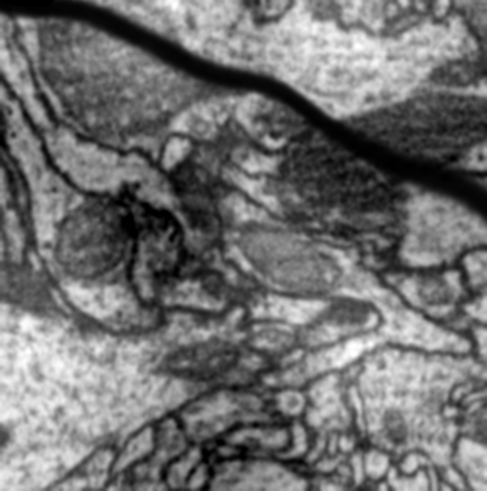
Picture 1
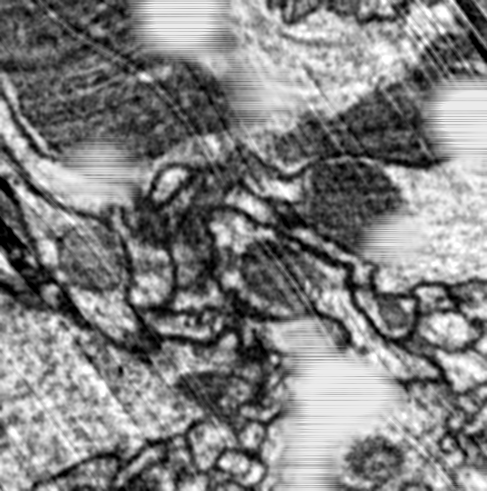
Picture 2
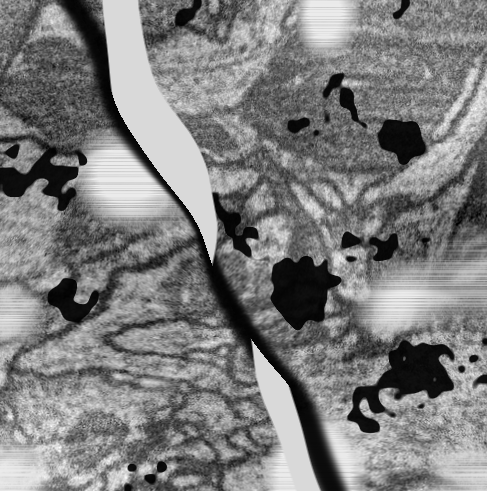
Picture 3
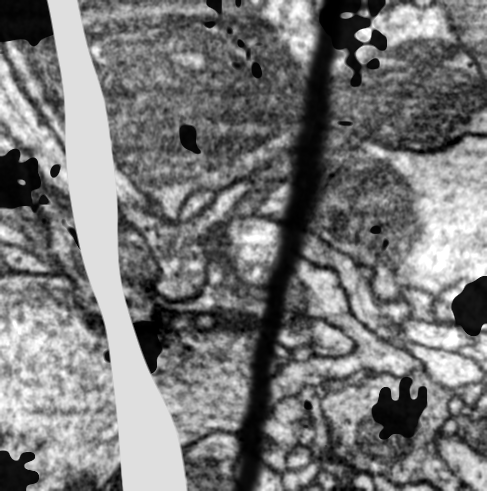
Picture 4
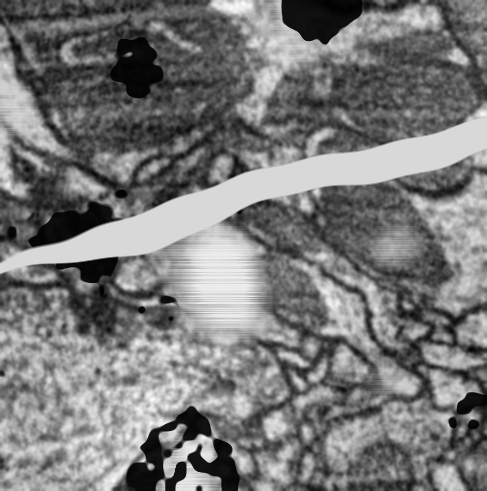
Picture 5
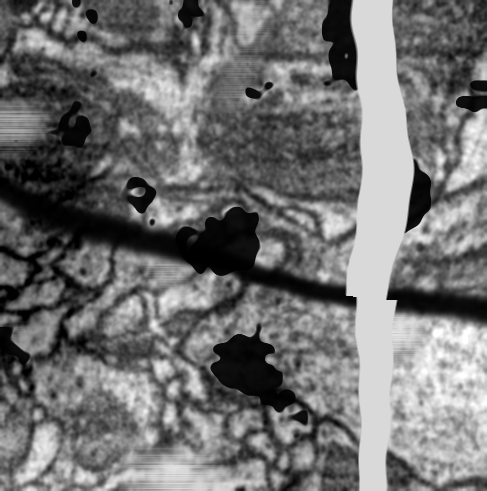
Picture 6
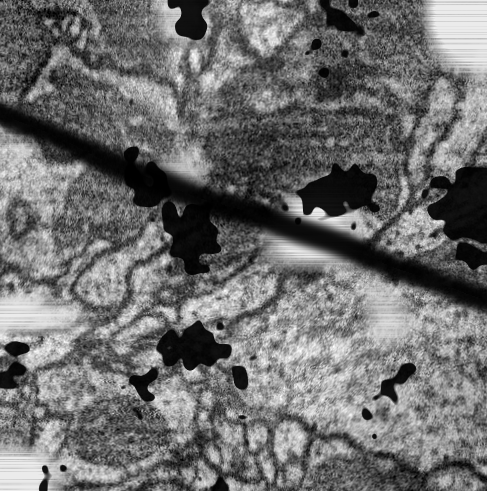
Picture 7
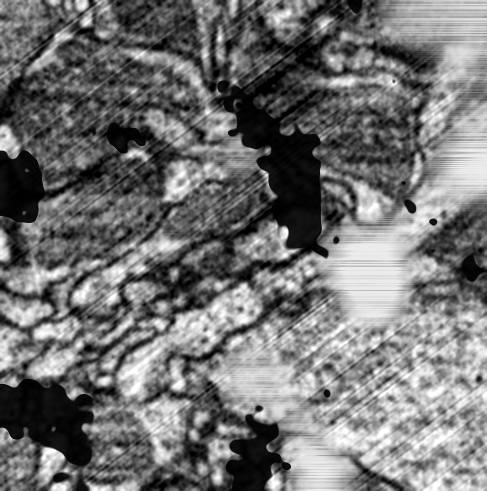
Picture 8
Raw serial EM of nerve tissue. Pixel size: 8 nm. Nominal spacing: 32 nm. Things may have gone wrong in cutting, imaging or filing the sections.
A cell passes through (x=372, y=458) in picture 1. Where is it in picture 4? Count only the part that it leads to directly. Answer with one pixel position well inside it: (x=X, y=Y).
(x=362, y=481)

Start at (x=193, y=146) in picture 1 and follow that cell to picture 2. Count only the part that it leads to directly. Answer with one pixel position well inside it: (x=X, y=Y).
(x=173, y=178)

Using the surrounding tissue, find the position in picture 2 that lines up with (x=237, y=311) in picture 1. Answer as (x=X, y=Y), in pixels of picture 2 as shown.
(x=228, y=342)

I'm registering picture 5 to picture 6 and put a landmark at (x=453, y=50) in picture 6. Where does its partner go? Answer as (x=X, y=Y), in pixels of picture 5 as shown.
(x=30, y=23)

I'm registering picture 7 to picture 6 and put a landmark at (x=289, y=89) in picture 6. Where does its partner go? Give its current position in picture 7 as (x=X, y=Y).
(x=317, y=91)

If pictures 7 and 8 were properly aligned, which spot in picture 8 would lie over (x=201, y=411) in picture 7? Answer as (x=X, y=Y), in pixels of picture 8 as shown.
(x=187, y=428)

